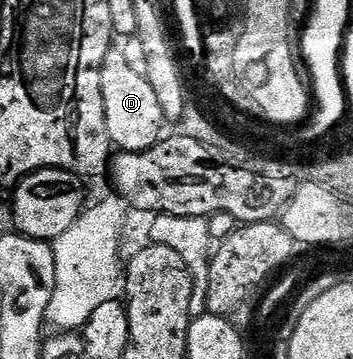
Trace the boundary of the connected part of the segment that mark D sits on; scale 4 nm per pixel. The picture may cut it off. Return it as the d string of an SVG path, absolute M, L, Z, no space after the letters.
M113 47L105 55L105 63L101 67L101 95L105 99L107 134L116 150L124 153L144 153L163 140L165 118L161 111L161 102L157 100L157 95L153 91L153 83L149 83L147 76L136 73L135 69L131 68L128 60L125 59L122 48Z

